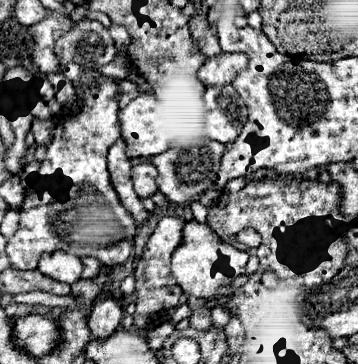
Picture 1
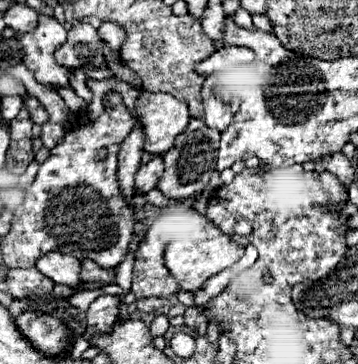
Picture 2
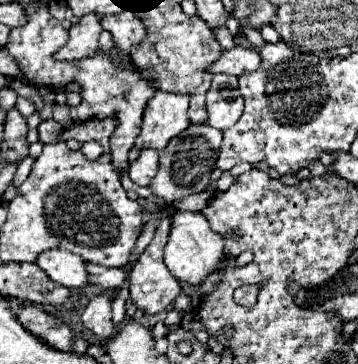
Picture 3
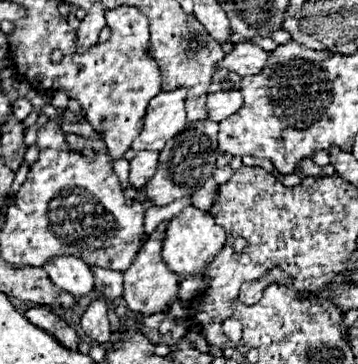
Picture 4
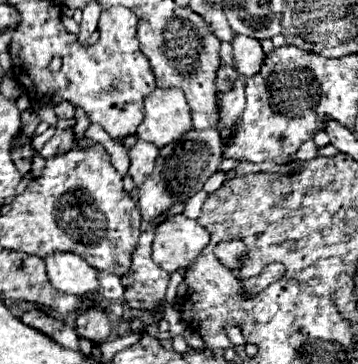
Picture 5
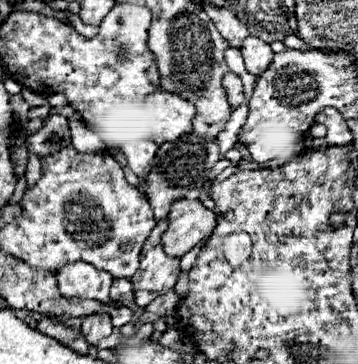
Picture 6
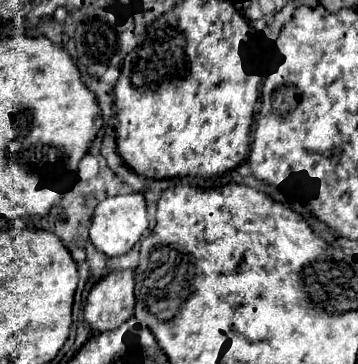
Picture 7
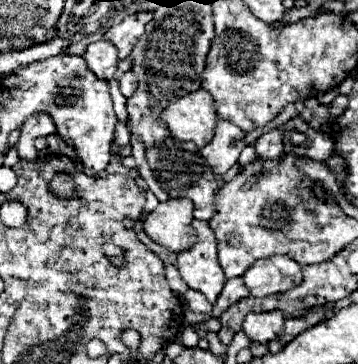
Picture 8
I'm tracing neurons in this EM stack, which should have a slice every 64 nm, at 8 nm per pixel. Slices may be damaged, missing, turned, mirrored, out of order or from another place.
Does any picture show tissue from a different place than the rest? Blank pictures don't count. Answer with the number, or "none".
7

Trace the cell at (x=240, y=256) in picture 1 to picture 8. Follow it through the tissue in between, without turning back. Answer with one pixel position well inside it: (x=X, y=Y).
(x=170, y=225)

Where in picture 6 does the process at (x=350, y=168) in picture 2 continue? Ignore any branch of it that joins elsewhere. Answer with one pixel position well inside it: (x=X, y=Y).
(x=338, y=133)

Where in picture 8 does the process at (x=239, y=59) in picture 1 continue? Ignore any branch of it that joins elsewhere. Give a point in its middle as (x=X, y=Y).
(x=101, y=58)

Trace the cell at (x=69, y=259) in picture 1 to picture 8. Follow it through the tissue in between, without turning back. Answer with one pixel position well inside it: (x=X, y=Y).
(x=267, y=278)

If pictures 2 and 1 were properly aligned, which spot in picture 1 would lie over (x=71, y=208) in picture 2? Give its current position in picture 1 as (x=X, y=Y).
(x=74, y=206)

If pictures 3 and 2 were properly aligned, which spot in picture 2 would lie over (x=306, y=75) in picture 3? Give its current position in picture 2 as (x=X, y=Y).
(x=305, y=76)

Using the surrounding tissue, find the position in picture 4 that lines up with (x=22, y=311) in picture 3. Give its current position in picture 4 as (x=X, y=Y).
(x=26, y=310)

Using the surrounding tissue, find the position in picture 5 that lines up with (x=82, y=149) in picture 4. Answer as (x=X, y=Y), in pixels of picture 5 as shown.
(x=88, y=148)

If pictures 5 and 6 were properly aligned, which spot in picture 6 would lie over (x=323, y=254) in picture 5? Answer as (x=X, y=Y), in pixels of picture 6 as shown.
(x=309, y=261)

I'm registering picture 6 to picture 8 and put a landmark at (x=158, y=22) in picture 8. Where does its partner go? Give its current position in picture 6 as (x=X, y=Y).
(x=202, y=22)

